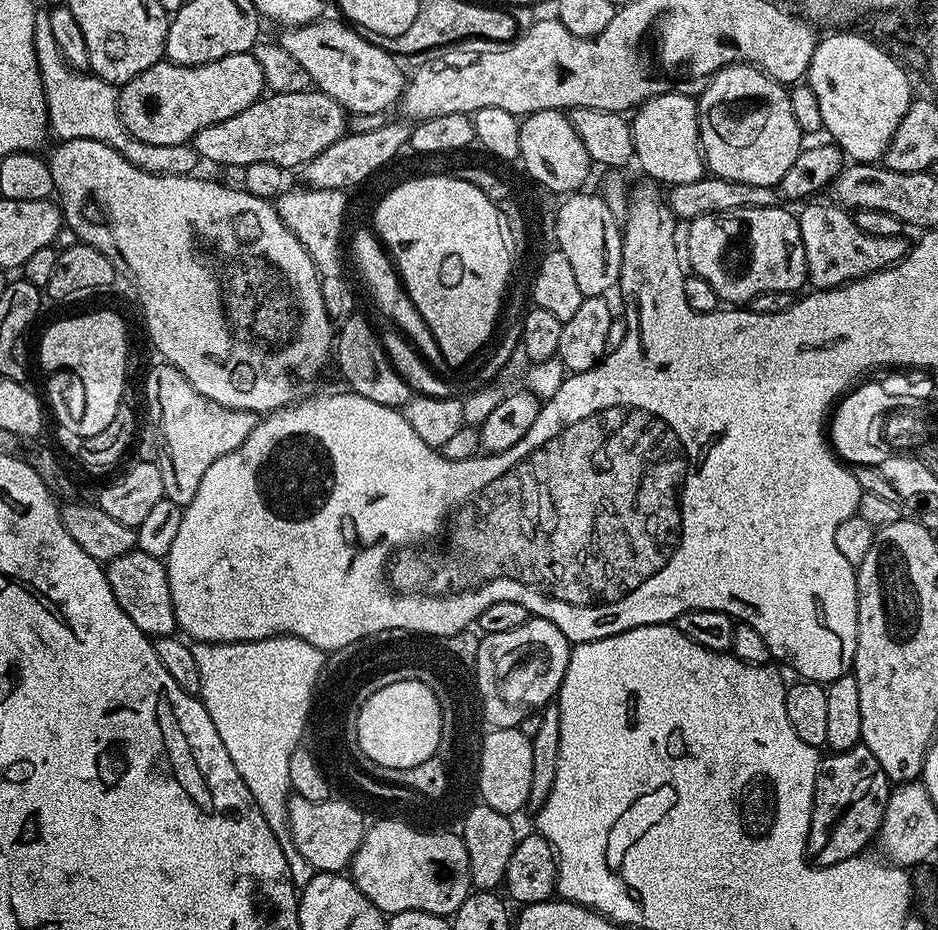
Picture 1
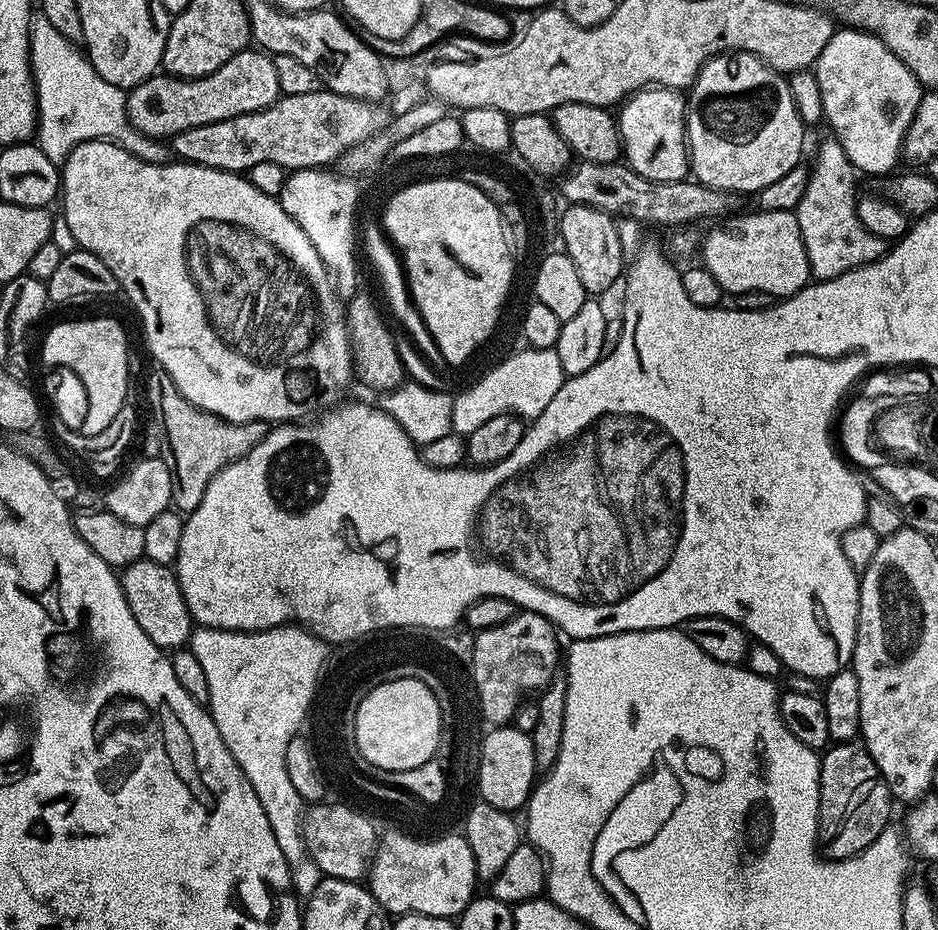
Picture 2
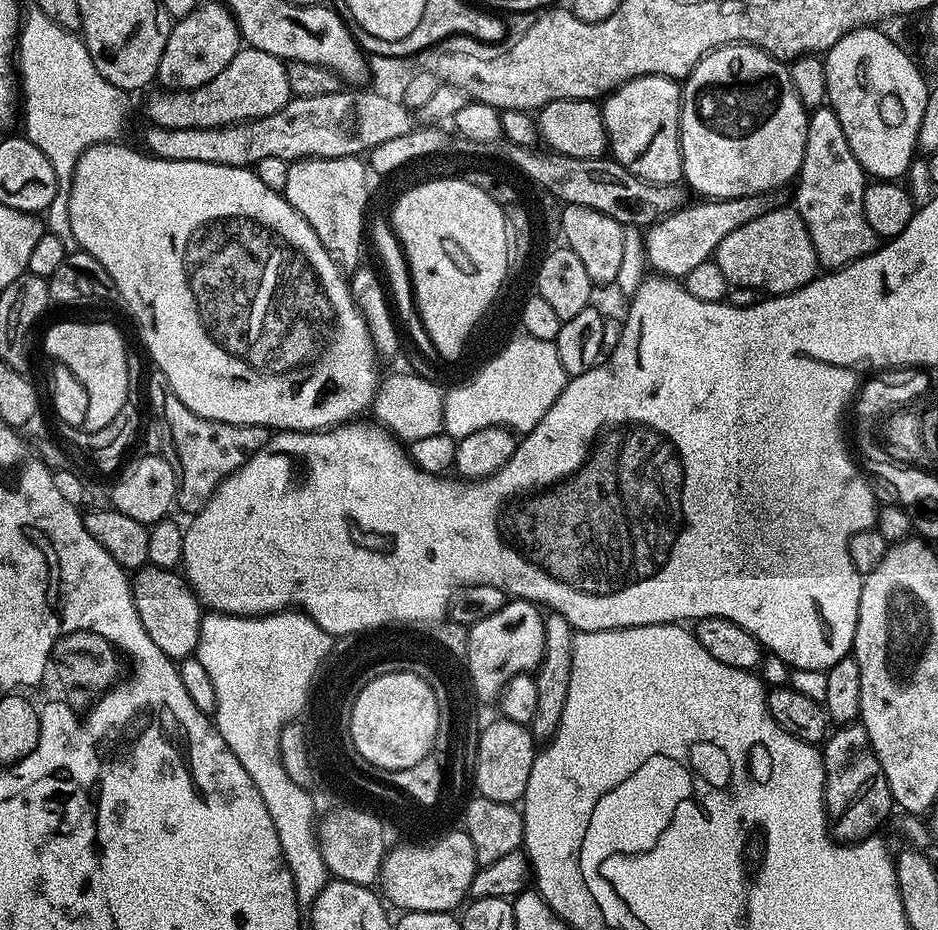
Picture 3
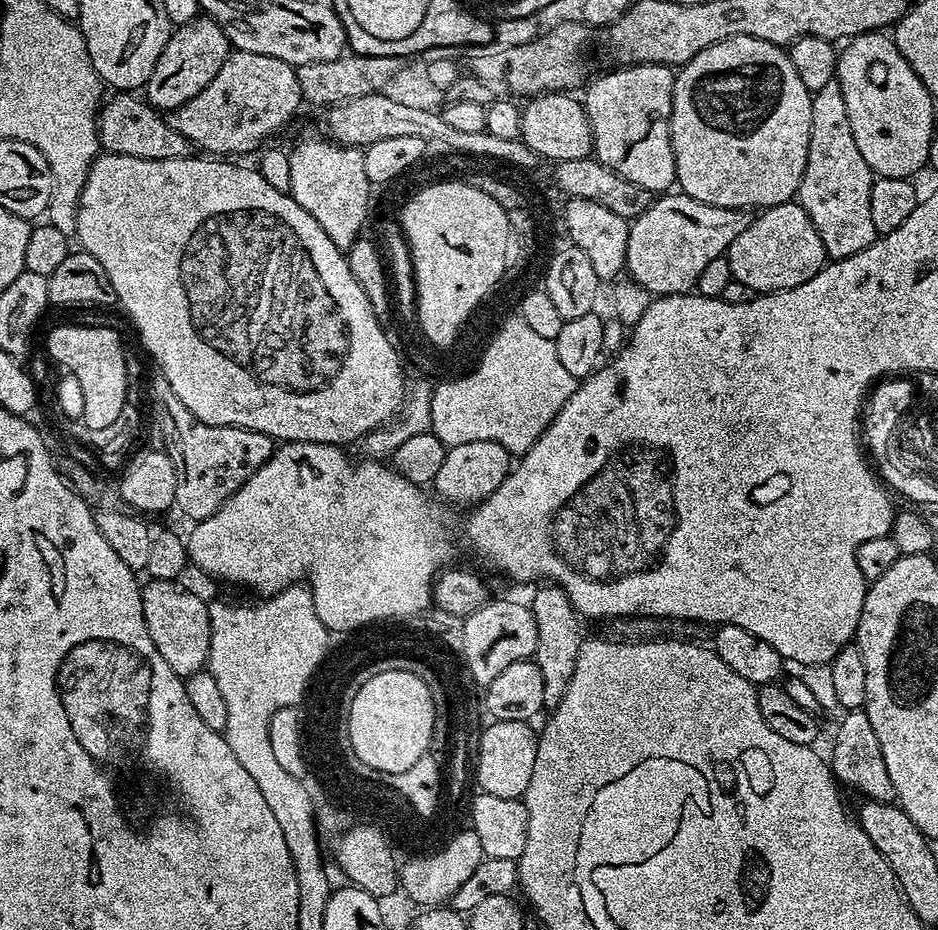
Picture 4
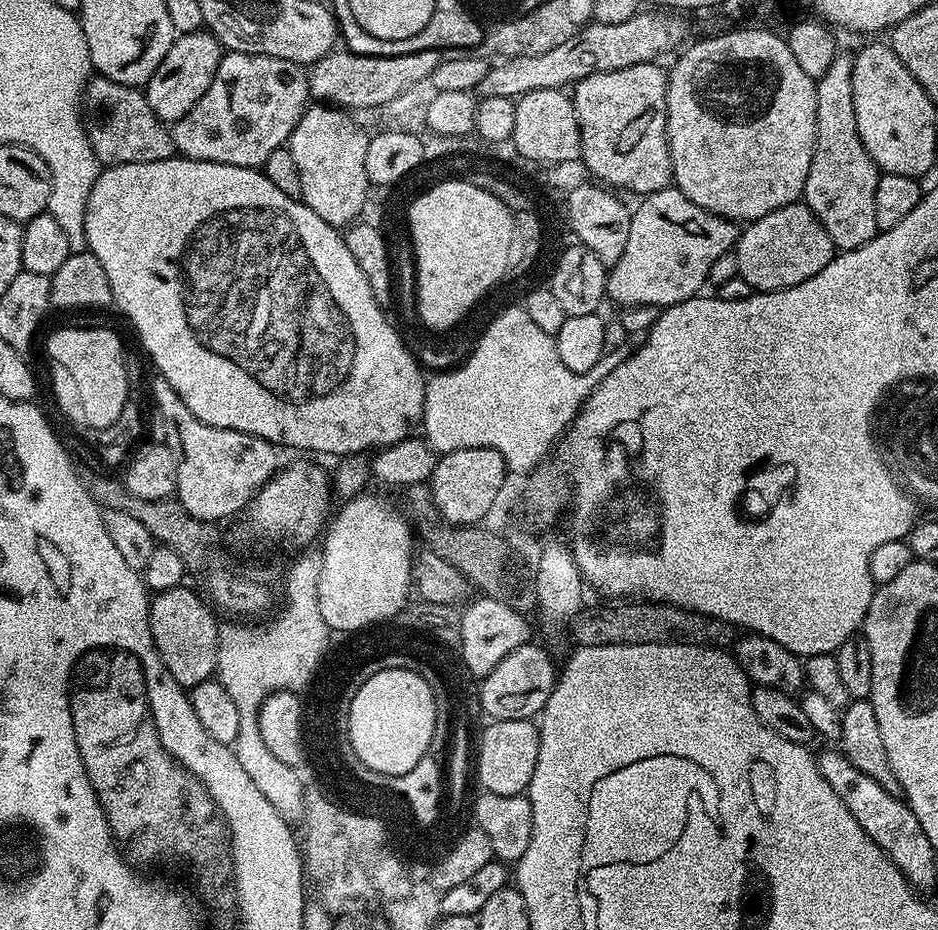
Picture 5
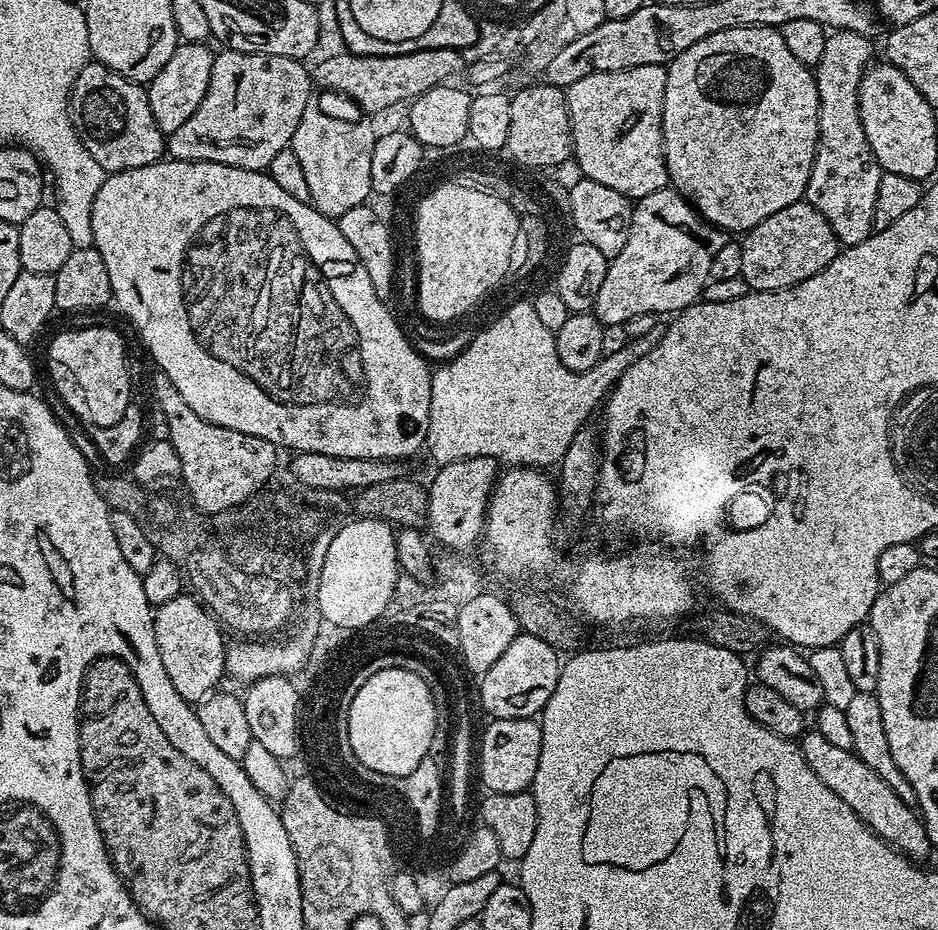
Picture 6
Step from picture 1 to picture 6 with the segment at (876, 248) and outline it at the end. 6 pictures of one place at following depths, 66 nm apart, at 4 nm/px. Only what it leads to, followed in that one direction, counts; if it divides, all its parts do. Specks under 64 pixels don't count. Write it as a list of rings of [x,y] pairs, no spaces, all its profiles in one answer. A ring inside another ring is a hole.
[[[833,31],[826,42],[822,58],[814,66],[818,90],[818,146],[804,199],[810,206],[814,206],[814,210],[818,210],[818,214],[822,214],[822,218],[826,218],[826,222],[830,222],[830,230],[834,230],[844,246],[862,242],[874,231],[874,202],[878,199],[878,182],[882,169],[874,158],[874,150],[870,150],[870,142],[866,142],[866,130],[862,130],[860,117],[860,83],[874,60],[872,44],[869,37],[857,32]]]

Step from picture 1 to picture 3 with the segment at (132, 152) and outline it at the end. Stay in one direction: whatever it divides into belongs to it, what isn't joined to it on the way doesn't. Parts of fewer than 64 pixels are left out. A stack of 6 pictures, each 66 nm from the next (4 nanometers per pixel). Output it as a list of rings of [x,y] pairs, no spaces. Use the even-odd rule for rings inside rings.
[[[39,10],[23,17],[19,33],[16,37],[15,63],[18,65],[18,88],[22,93],[23,135],[42,154],[46,154],[46,162],[54,166],[54,174],[61,185],[72,183],[74,166],[78,158],[87,148],[95,144],[106,144],[117,139],[116,136],[124,128],[124,119],[128,116],[128,100],[124,89],[106,82],[102,74],[98,74],[98,66],[94,66],[94,58],[90,58],[90,50],[77,33],[66,30],[58,22],[46,18]]]

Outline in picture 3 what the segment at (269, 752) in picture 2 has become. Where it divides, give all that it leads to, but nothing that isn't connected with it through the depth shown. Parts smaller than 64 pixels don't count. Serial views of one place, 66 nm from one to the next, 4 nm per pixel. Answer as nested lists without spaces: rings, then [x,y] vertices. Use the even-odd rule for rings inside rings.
[[[303,610],[271,612],[269,616],[231,616],[225,612],[209,611],[200,617],[200,634],[194,653],[214,681],[214,694],[218,697],[214,713],[215,726],[226,746],[230,746],[234,758],[246,766],[246,774],[250,774],[254,786],[258,786],[258,794],[262,794],[262,802],[266,802],[266,810],[270,810],[270,818],[274,818],[274,830],[278,830],[278,842],[282,842],[282,854],[294,878],[295,898],[302,910],[313,905],[327,886],[330,873],[320,849],[313,793],[286,774],[280,753],[280,731],[293,723],[299,717],[296,715],[307,706],[312,679],[320,663],[327,658],[332,644],[334,638]]]

